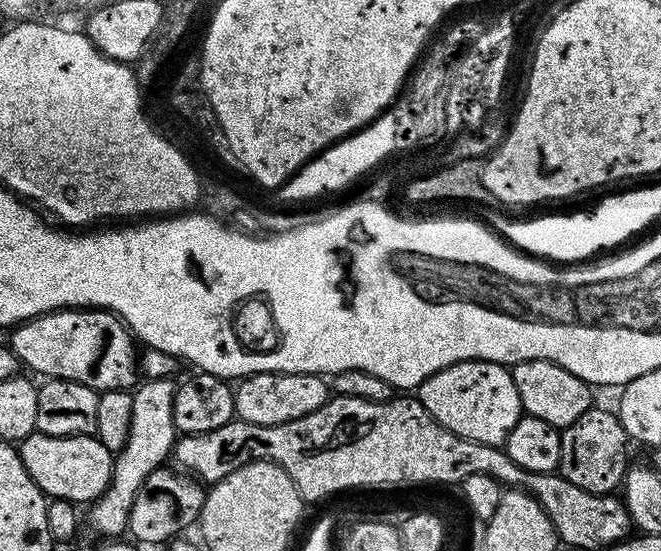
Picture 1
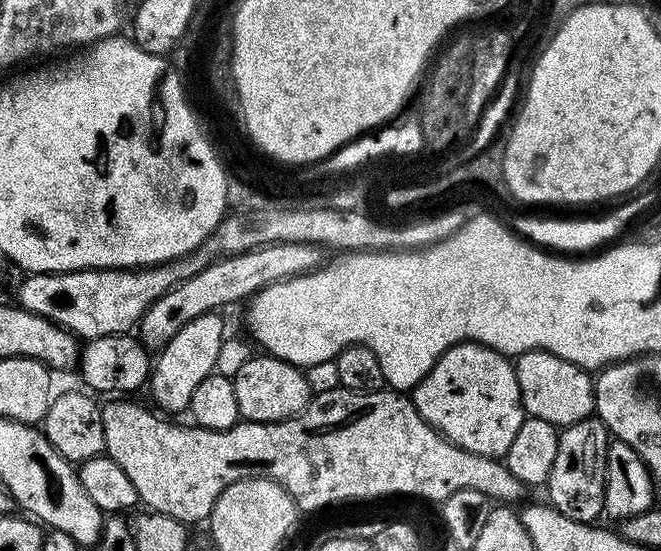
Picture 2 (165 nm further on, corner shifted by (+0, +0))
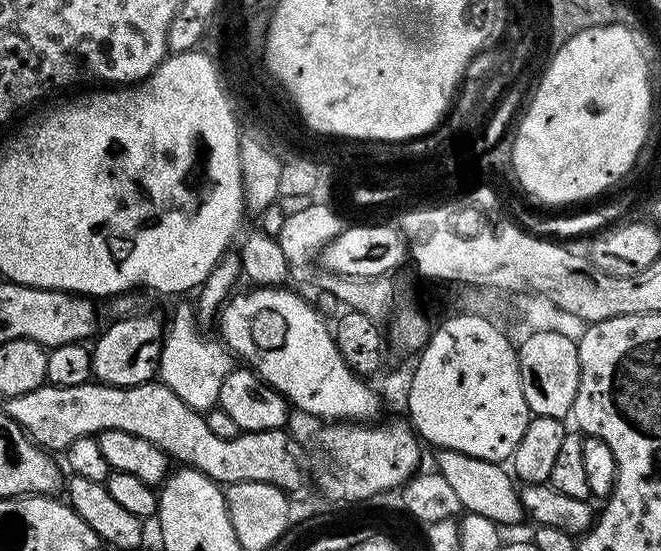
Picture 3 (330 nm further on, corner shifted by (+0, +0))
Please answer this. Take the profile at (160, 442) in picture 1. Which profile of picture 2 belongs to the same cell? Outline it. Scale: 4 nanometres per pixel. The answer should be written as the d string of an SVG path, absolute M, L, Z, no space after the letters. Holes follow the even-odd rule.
M213 310L186 322L170 342L159 349L154 367L151 369L150 389L152 396L168 412L188 412L190 398L194 398L194 390L202 382L202 378L213 375L220 363L220 351L226 339L224 320L219 311Z

